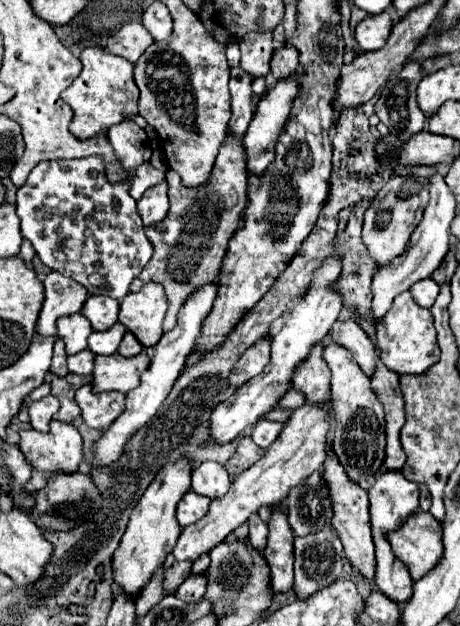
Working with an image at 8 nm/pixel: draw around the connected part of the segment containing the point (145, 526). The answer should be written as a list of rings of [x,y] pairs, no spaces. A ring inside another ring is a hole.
[[[187,458],[165,464],[155,474],[155,480],[149,484],[149,488],[145,490],[145,494],[141,496],[141,500],[131,512],[127,530],[113,556],[115,584],[125,588],[131,596],[135,596],[149,582],[155,568],[159,568],[165,562],[165,556],[177,544],[181,526],[175,520],[175,508],[177,508],[177,502],[183,498],[183,494],[191,488],[191,472],[193,472],[193,466],[191,466],[191,460]]]

